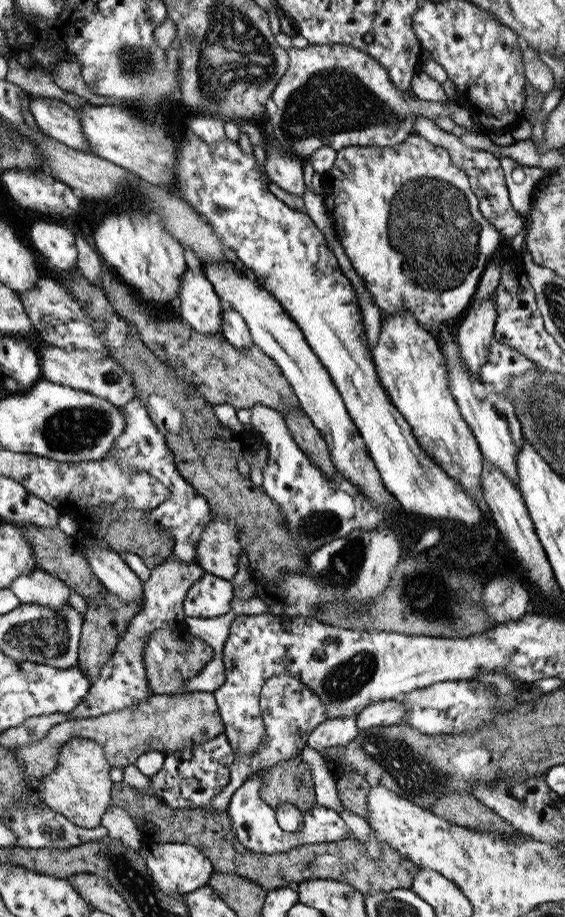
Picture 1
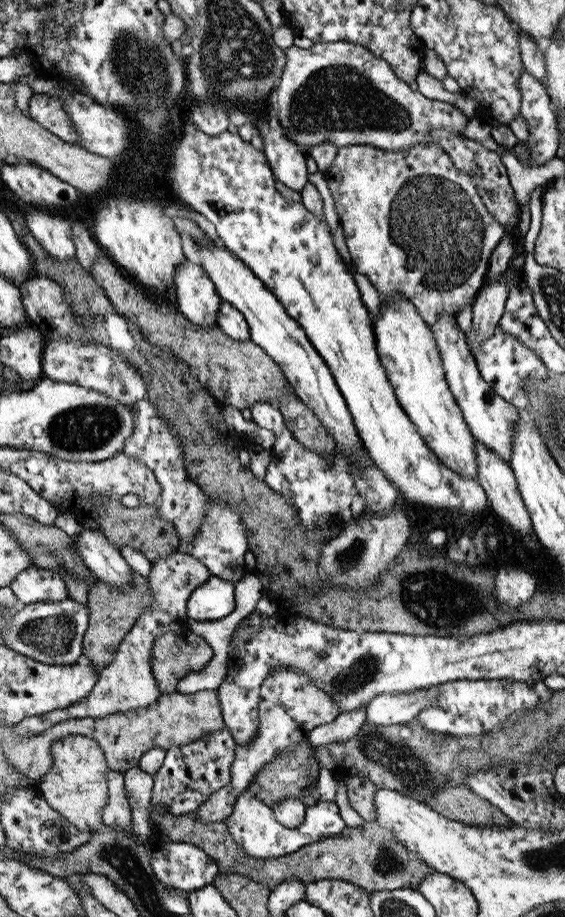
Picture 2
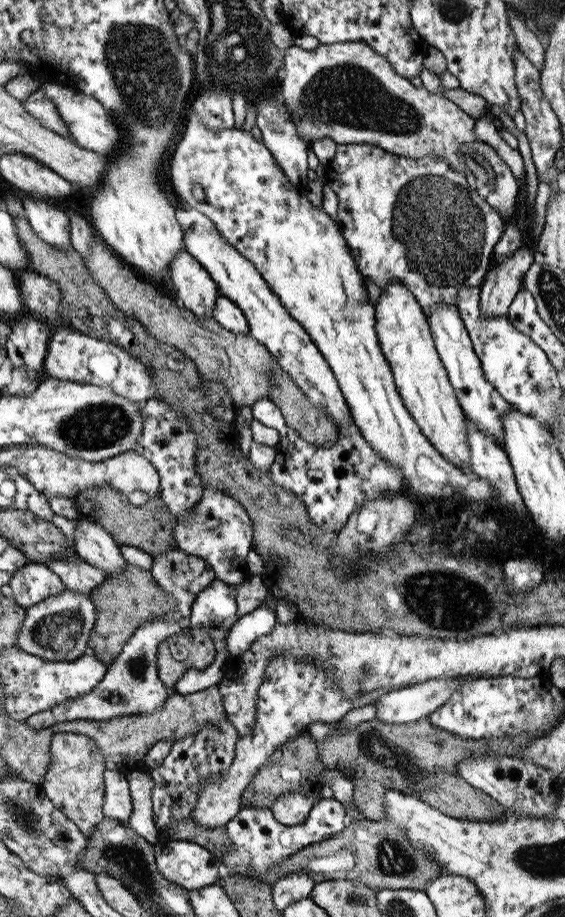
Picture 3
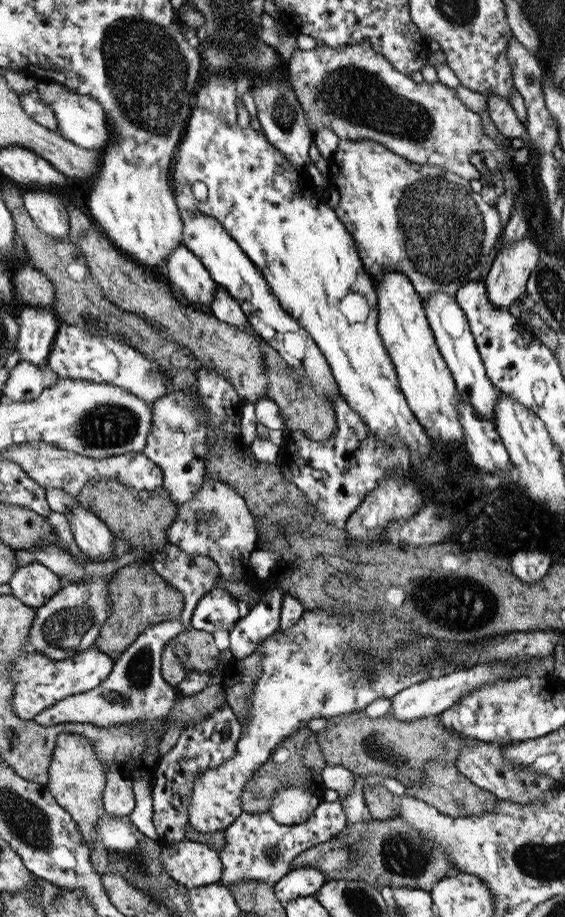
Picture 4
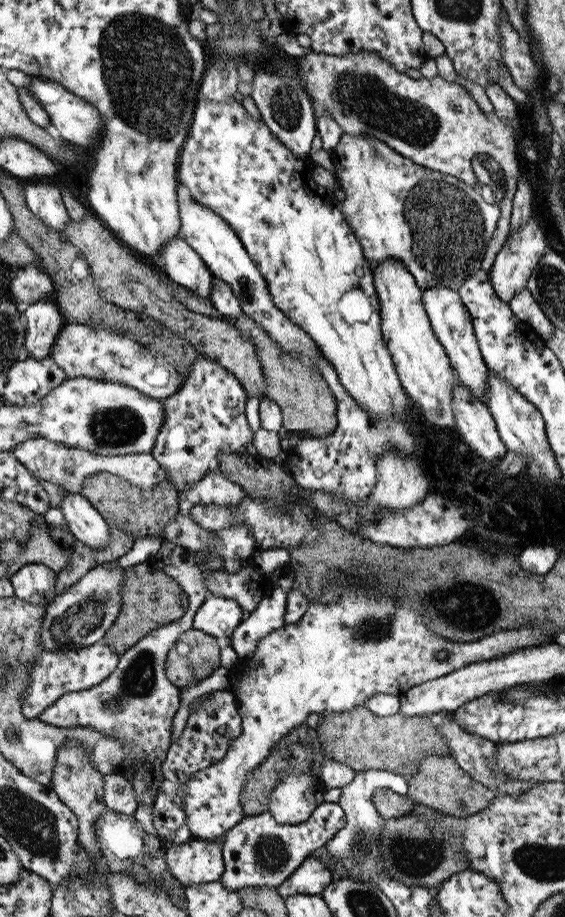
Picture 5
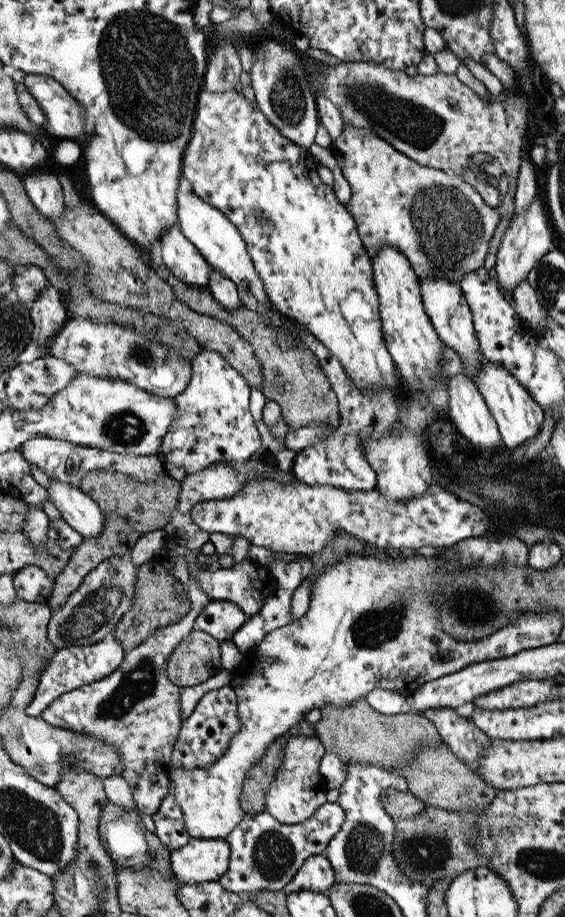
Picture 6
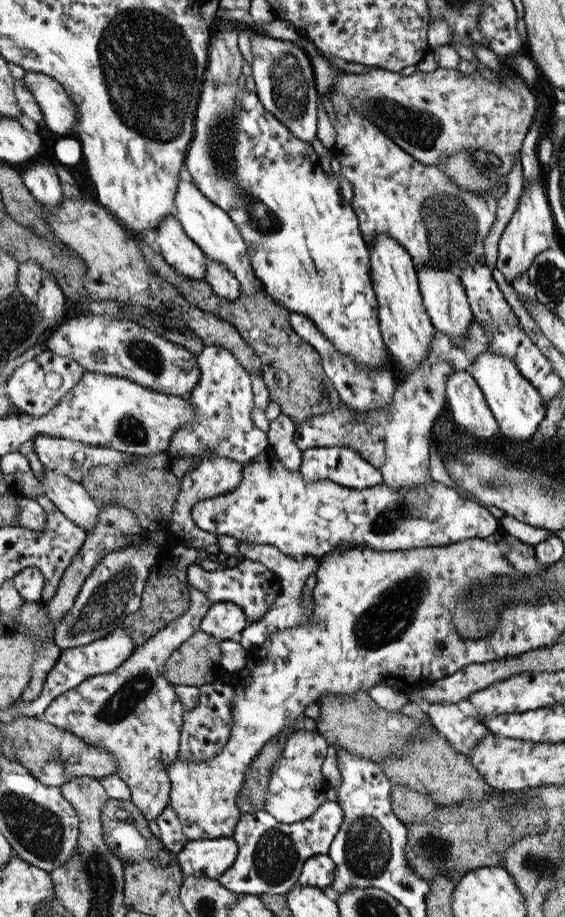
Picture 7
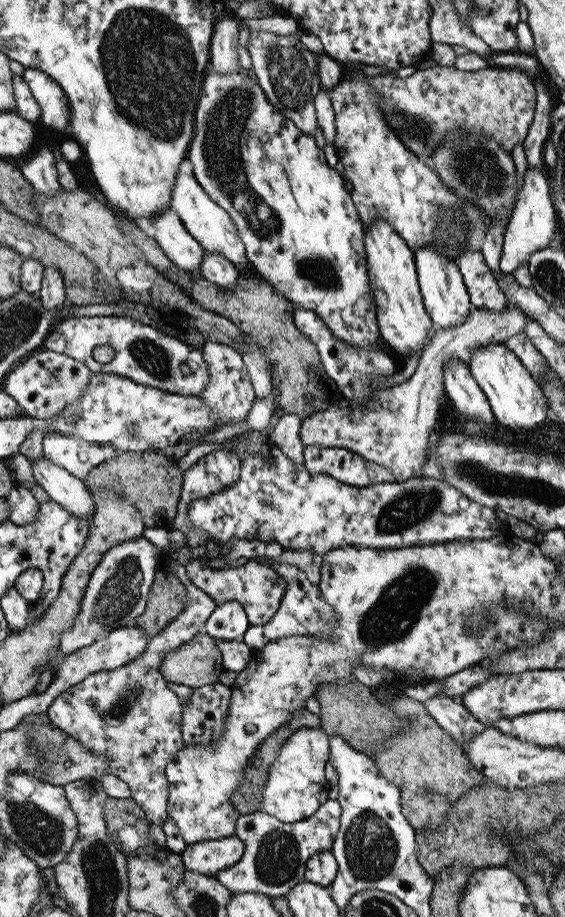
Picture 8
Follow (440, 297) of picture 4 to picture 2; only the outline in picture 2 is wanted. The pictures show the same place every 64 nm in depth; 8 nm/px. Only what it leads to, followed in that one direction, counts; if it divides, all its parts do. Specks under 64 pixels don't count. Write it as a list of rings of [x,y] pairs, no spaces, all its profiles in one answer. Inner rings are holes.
[[[440,314],[438,321],[430,327],[441,355],[446,381],[471,434],[478,441],[482,441],[490,451],[498,453],[510,465],[512,441],[514,441],[512,440],[513,423],[520,420],[519,416],[521,416],[518,408],[505,402],[504,398],[501,398],[494,391],[494,388],[482,379],[477,360],[471,354],[466,337],[464,337],[464,331],[456,321],[456,314]]]

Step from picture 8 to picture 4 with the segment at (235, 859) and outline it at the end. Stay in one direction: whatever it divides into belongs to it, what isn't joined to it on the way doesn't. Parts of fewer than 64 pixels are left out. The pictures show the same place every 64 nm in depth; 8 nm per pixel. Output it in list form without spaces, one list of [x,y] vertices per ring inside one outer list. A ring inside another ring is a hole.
[[[200,842],[163,844],[161,862],[165,872],[186,889],[219,883],[224,873],[218,850]]]

